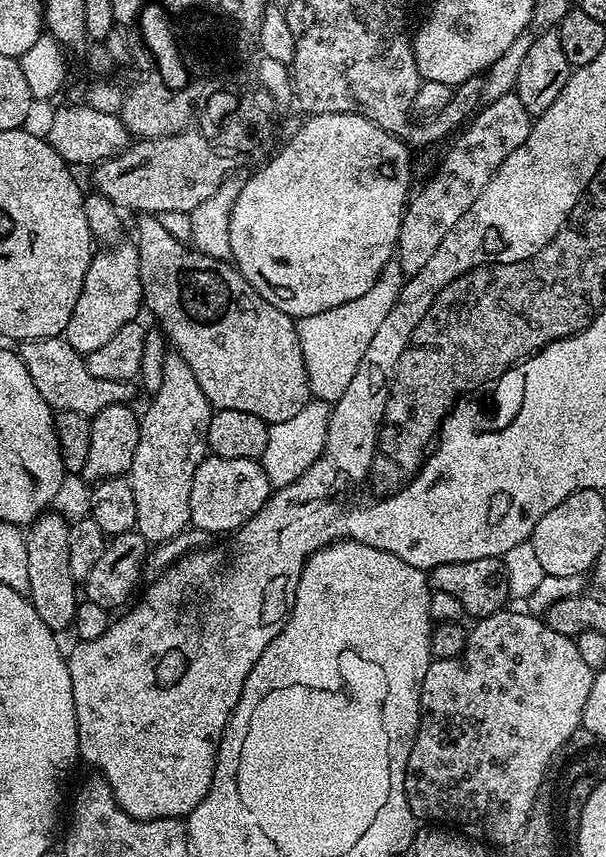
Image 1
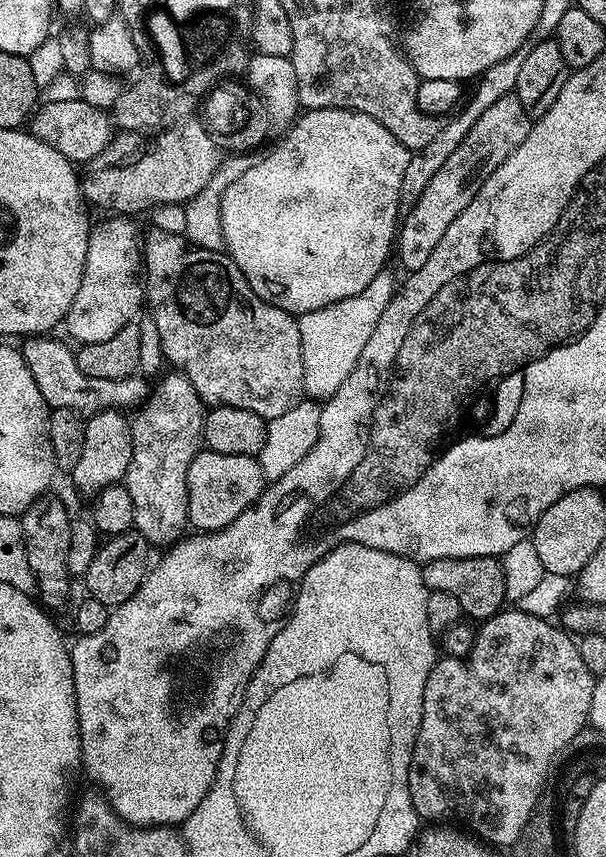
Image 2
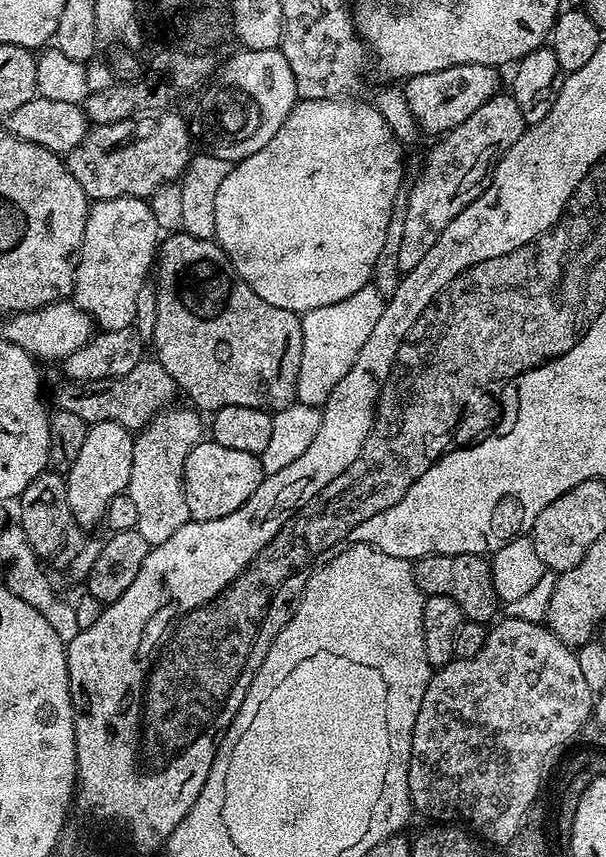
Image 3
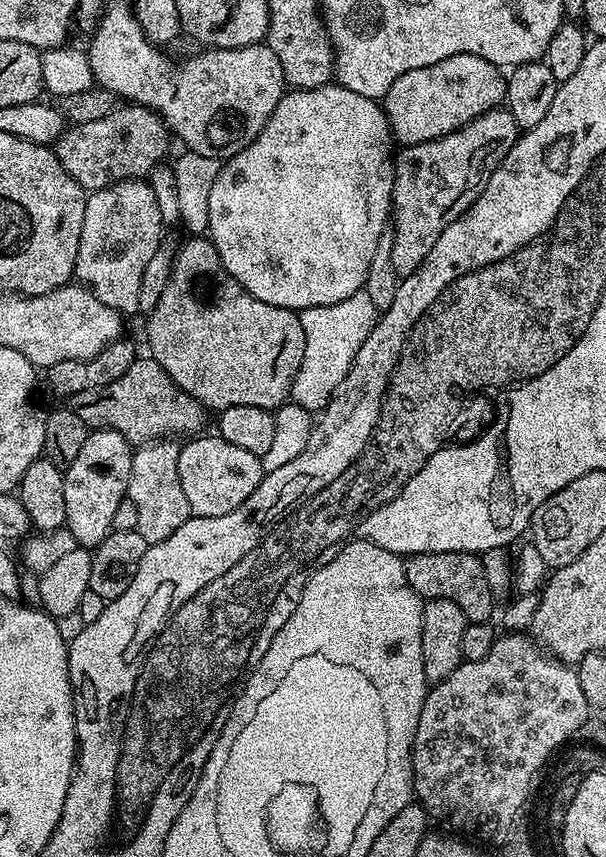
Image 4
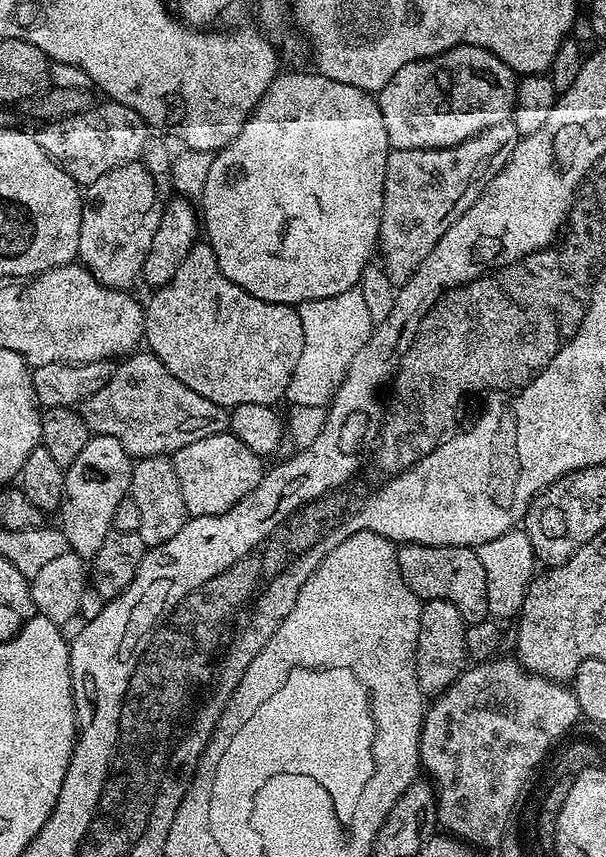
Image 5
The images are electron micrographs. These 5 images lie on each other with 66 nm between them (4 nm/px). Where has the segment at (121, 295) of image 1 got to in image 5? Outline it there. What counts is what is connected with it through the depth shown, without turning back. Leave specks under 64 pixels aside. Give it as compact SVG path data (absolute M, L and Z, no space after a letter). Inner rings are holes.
M143 163L123 164L110 170L102 178L98 178L90 186L92 200L96 205L85 206L82 210L82 226L78 234L78 260L87 268L99 284L108 288L121 290L131 289L131 284L143 273L146 254L150 250L150 242L154 242L154 230L158 230L162 200L159 200L158 189L150 170Z

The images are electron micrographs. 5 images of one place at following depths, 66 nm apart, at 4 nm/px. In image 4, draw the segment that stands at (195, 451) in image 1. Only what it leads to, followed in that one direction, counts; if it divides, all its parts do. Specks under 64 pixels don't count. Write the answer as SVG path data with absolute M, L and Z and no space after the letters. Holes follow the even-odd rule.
M161 438L150 444L139 445L132 453L127 499L132 500L138 510L136 531L142 534L149 545L170 538L178 526L190 519L186 494L178 478L179 453L180 444L172 438Z

